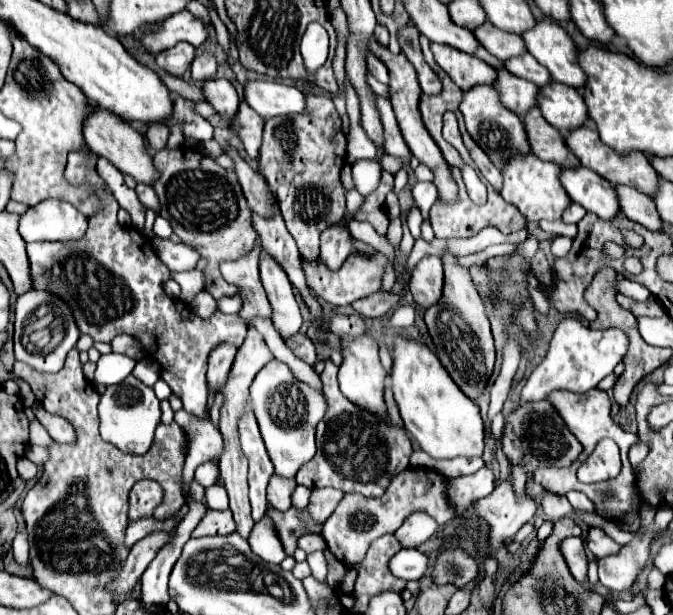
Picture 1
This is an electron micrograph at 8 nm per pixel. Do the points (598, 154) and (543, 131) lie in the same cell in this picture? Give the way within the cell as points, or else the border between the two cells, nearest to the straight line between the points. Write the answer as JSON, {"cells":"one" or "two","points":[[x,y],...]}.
{"cells":"two","points":[[564,135],[564,141],[566,142],[568,149],[580,160],[581,164]]}

